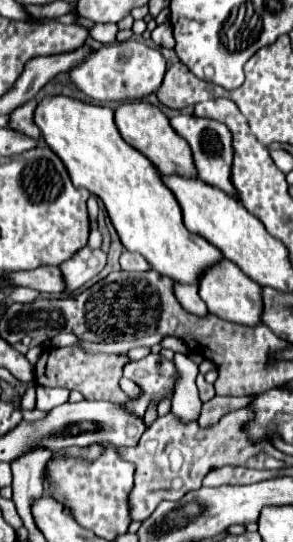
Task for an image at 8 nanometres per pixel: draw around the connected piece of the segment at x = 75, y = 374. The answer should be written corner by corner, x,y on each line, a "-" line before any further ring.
47,347
37,365
35,365
35,381
45,387
65,387
83,393
85,399
103,399
113,403
127,403
129,397
121,391
119,379
121,369
127,363
125,355
89,355
77,347

